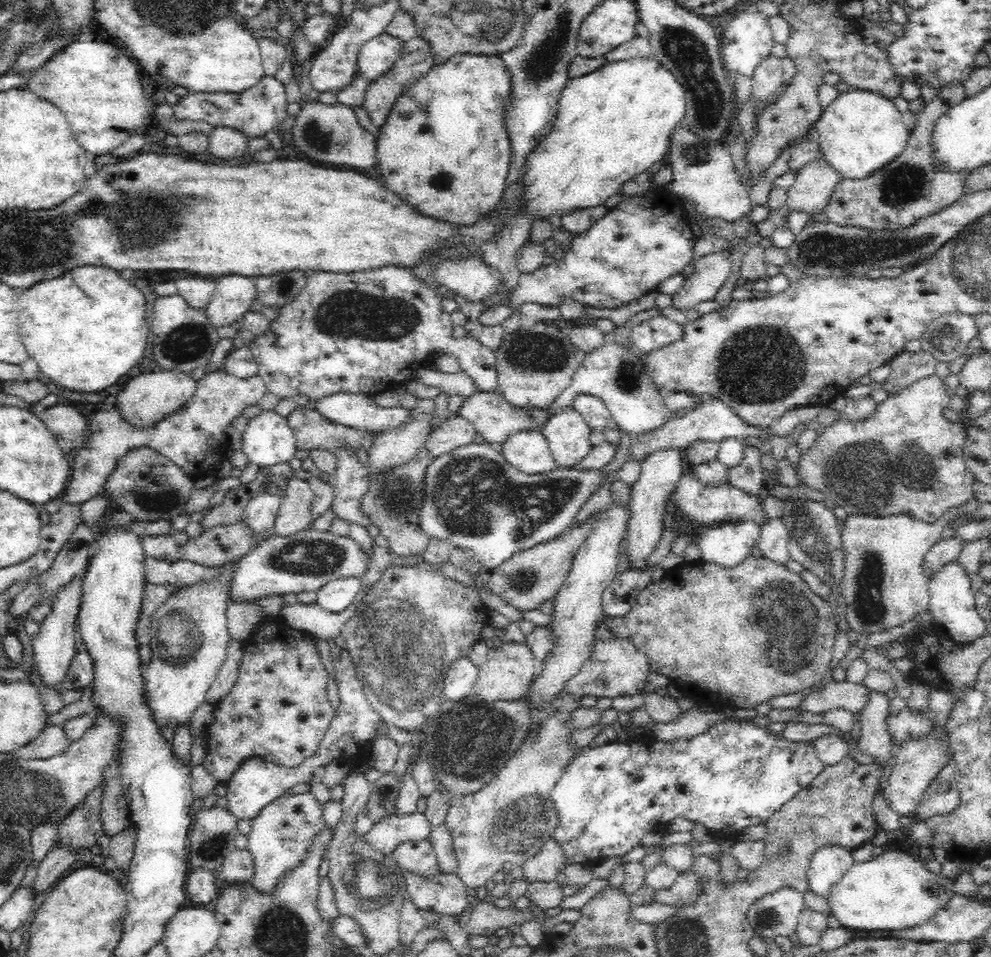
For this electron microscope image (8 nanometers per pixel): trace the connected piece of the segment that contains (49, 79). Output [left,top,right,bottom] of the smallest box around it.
[25,42,148,154]

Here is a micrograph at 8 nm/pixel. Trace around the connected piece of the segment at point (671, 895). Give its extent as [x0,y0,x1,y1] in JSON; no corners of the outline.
[656,870,705,908]

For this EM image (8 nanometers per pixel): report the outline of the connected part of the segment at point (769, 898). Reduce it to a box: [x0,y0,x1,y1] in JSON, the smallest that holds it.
[746,886,805,937]

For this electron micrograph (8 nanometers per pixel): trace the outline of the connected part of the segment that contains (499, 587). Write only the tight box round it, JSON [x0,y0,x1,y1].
[481,519,592,610]

